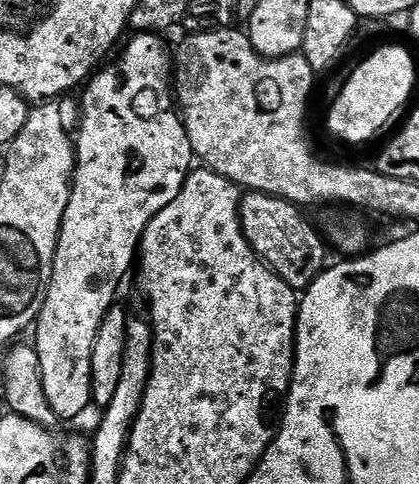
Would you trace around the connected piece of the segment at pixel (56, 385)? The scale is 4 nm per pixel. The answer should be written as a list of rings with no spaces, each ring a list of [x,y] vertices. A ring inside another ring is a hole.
[[[136,33],[131,37],[133,39],[128,44],[126,44],[127,42],[123,44],[123,47],[125,46],[124,56],[117,63],[110,64],[108,68],[105,66],[103,69],[97,70],[87,80],[86,86],[83,88],[83,91],[85,90],[84,120],[80,123],[80,132],[75,132],[74,135],[77,162],[76,174],[72,176],[70,201],[66,205],[66,213],[60,226],[60,240],[56,246],[56,256],[52,266],[52,280],[48,286],[46,301],[42,305],[40,316],[36,318],[34,324],[34,332],[36,331],[34,346],[38,353],[38,361],[42,365],[42,385],[46,389],[46,397],[50,401],[50,409],[54,409],[57,420],[60,421],[76,419],[87,407],[91,408],[93,406],[92,386],[90,385],[90,357],[94,349],[94,337],[102,325],[102,317],[106,317],[108,310],[117,302],[116,290],[119,289],[120,282],[124,279],[124,274],[131,267],[133,270],[134,258],[146,225],[158,212],[166,209],[166,205],[170,205],[170,201],[174,201],[174,197],[178,197],[178,193],[184,188],[184,183],[188,179],[189,171],[193,170],[194,167],[190,137],[186,133],[184,120],[179,110],[174,106],[174,99],[170,94],[170,80],[174,75],[174,59],[170,54],[170,47],[168,51],[167,45],[160,40],[163,38],[156,33]]]

